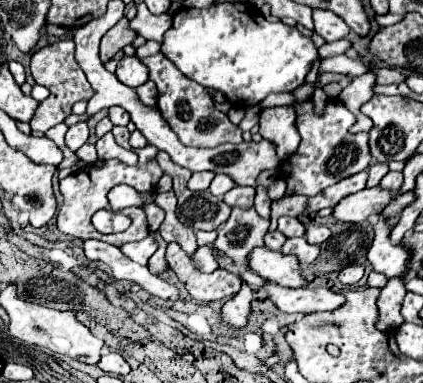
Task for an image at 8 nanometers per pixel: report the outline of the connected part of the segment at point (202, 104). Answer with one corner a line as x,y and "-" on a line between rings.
159,52
155,56
143,58
141,62
149,68
149,78
157,84
159,90
157,108
161,110
165,122
171,126
171,130
179,136
179,140
185,146
213,148
225,142
241,142
241,130
235,124
231,124
227,114
223,114
213,106
213,100
207,94
207,90
195,84
193,80
187,80
187,76
183,76
169,58
165,58

